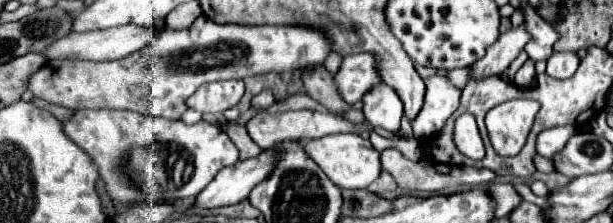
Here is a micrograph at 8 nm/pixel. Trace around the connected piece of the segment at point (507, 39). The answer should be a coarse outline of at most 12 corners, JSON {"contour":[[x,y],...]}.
{"contour":[[524,23],[500,35],[472,65],[472,79],[504,73],[530,33]]}

